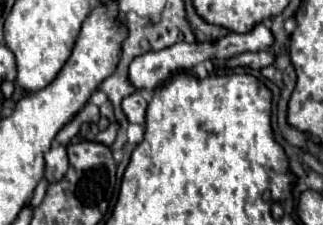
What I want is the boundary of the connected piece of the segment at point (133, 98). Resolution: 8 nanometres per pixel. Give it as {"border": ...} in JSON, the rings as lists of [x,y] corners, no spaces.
{"border":[[[131,93],[129,97],[123,99],[123,111],[125,111],[129,123],[143,123],[145,109],[147,109],[147,101],[141,97],[141,93]]]}

